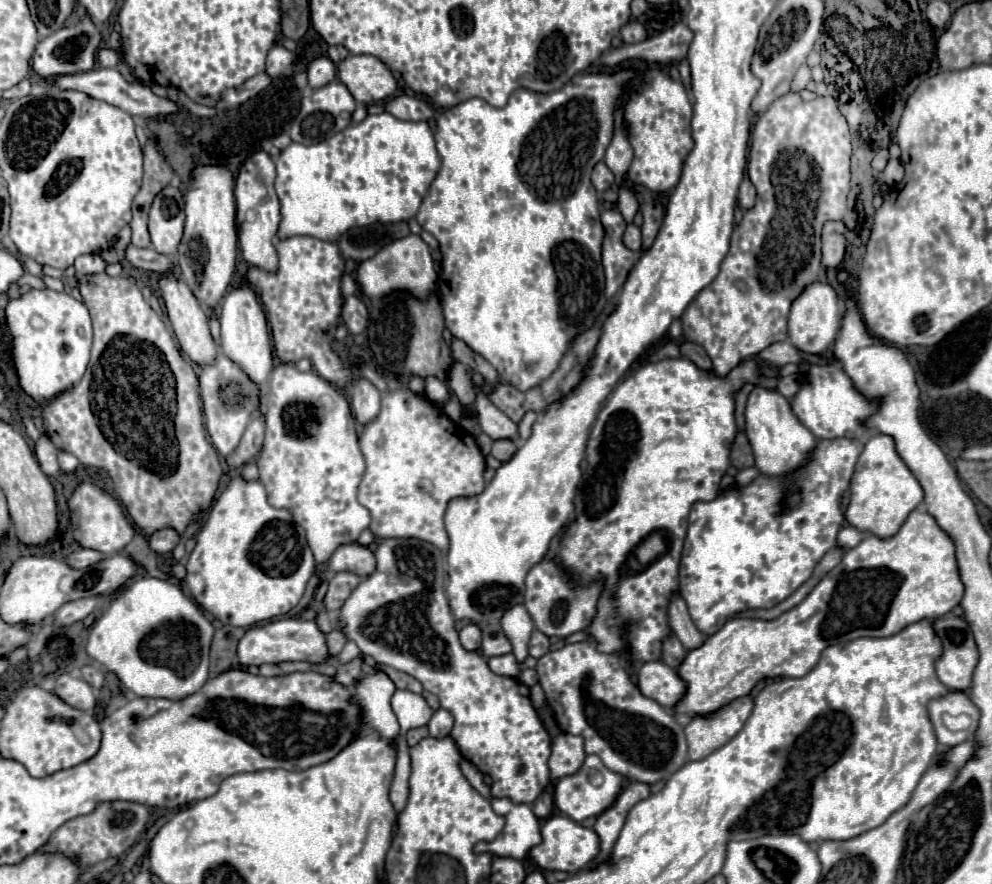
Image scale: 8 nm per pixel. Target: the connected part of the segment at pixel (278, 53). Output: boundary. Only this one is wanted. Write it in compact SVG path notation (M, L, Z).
M273 46L269 56L267 56L267 70L265 72L271 78L279 78L279 76L283 76L293 66L293 60L295 60L293 52L289 52L283 46Z

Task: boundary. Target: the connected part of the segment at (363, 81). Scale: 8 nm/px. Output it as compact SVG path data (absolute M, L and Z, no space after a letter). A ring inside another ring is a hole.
M347 56L339 66L339 80L349 88L353 98L363 104L385 102L397 90L397 80L391 70L375 56Z

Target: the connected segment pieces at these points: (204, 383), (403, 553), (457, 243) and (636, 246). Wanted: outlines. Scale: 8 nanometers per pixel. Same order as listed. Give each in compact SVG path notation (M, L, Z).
M223 352L217 354L217 360L213 364L203 366L199 374L199 382L201 382L201 398L203 398L207 432L213 440L215 450L221 456L229 456L239 446L249 420L255 416L255 412L261 406L259 386L239 368L239 364L229 360Z
M387 538L379 542L375 558L375 572L363 578L339 608L335 628L341 630L347 640L355 642L363 654L373 656L377 664L385 664L411 674L423 684L425 690L439 698L441 708L449 710L455 718L451 736L459 746L463 758L467 758L483 774L489 774L493 778L493 798L511 798L513 802L533 804L549 784L547 760L551 754L551 738L543 728L535 708L531 706L529 688L517 678L491 674L491 670L487 670L485 656L481 656L479 652L467 654L467 650L461 648L459 634L455 630L455 618L451 618L447 596L443 594L445 554L437 546L417 538Z
M617 72L617 74L577 74L569 80L561 90L553 90L547 94L533 92L527 88L519 88L511 94L505 108L495 108L481 98L471 98L453 108L443 110L437 116L437 152L441 156L441 168L431 182L421 208L417 212L417 222L423 230L431 232L443 256L441 272L437 278L437 292L443 306L445 328L453 334L453 338L465 342L473 352L481 354L501 376L505 384L515 386L525 392L535 386L541 386L561 364L563 356L571 348L573 340L583 332L597 326L599 316L605 310L605 274L601 264L601 244L603 244L603 226L599 220L599 202L597 192L589 180L593 166L603 160L605 150L613 136L613 110L615 102L623 92L623 84L633 78L633 72Z
M629 224L627 230L625 230L625 236L623 236L623 242L625 242L627 248L631 248L631 250L635 250L635 252L641 250L643 240L641 240L641 230L639 230L639 226Z

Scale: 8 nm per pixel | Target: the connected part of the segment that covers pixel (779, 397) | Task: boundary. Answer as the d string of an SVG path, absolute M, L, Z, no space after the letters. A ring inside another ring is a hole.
M755 386L747 398L745 406L745 434L751 442L755 454L755 466L763 474L785 474L787 470L801 466L815 446L815 436L795 418L789 400L777 390Z

